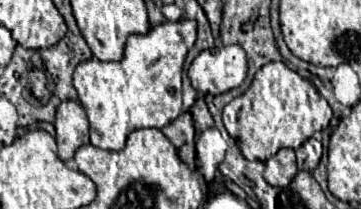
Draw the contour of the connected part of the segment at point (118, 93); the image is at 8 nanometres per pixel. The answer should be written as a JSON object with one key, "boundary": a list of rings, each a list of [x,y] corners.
{"boundary":[[[181,19],[175,23],[161,23],[145,35],[131,35],[121,61],[105,63],[93,57],[77,65],[73,85],[79,93],[79,103],[89,117],[89,141],[93,147],[121,151],[129,133],[145,127],[163,129],[181,115],[183,64],[195,37],[195,21]]]}

